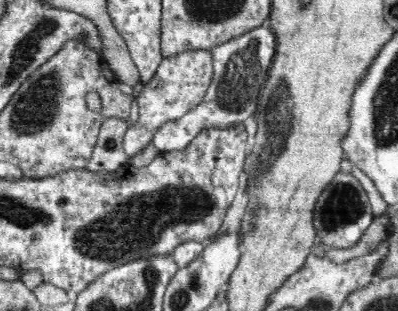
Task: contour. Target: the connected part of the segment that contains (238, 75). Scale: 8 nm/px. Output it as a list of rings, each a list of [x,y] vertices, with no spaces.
[[[262,25],[249,30],[243,36],[213,46],[209,52],[213,57],[213,78],[205,98],[189,113],[174,121],[167,121],[157,129],[153,144],[158,152],[183,150],[203,127],[228,127],[244,122],[251,113],[256,112],[257,115],[259,92],[267,80],[276,53],[276,38],[271,27]]]

